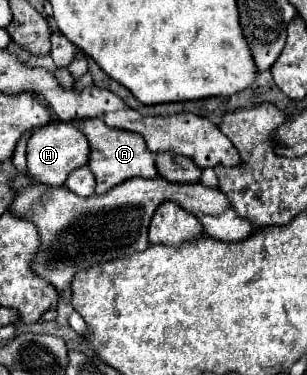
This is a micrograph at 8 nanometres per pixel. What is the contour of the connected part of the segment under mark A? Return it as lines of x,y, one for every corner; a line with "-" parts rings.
81,119
75,121
77,129
85,133
91,145
91,157
89,157
89,169
95,175
95,193
107,193
119,183
125,183
133,177
145,177
145,179
155,179
157,167
155,167
155,155
147,149
145,141
137,133
129,131
119,131
107,127
101,119

